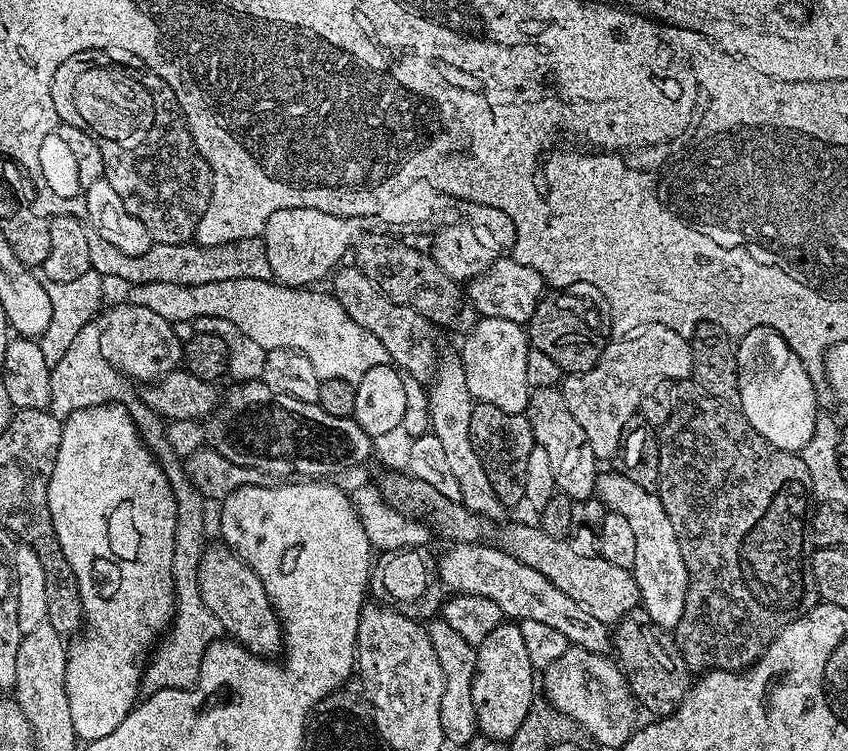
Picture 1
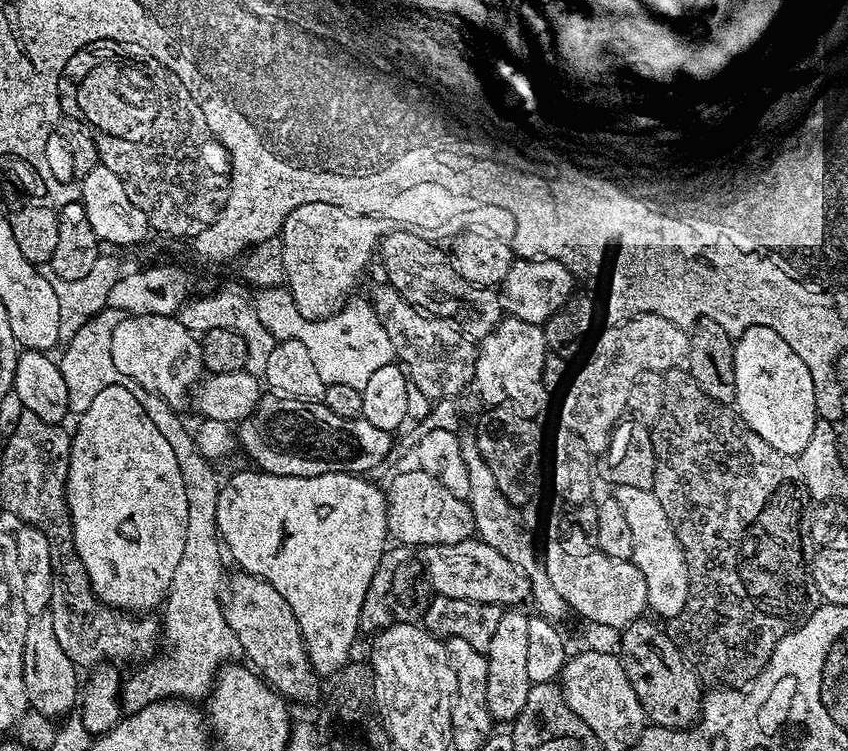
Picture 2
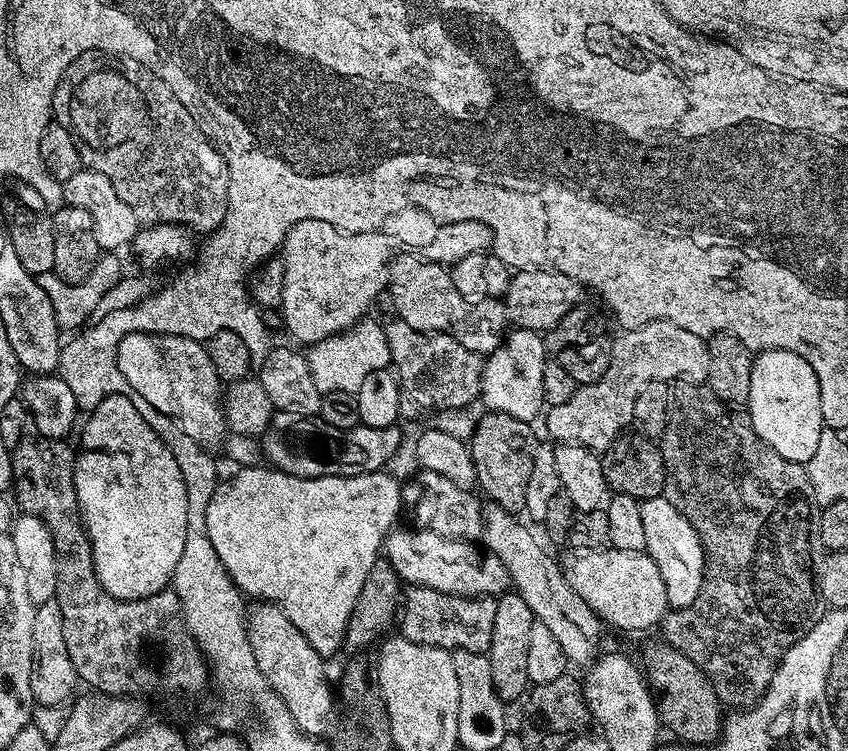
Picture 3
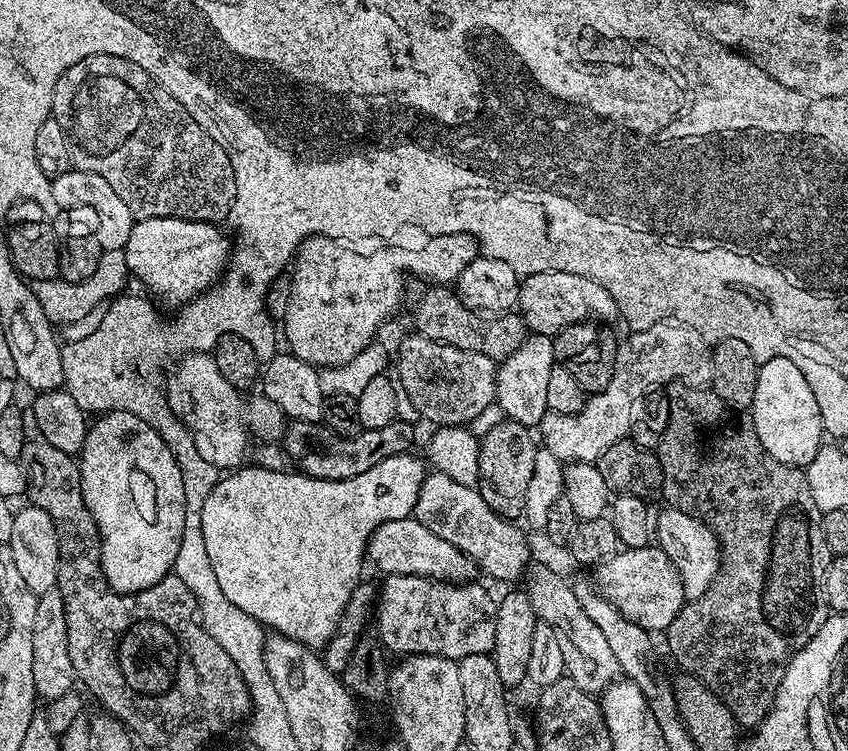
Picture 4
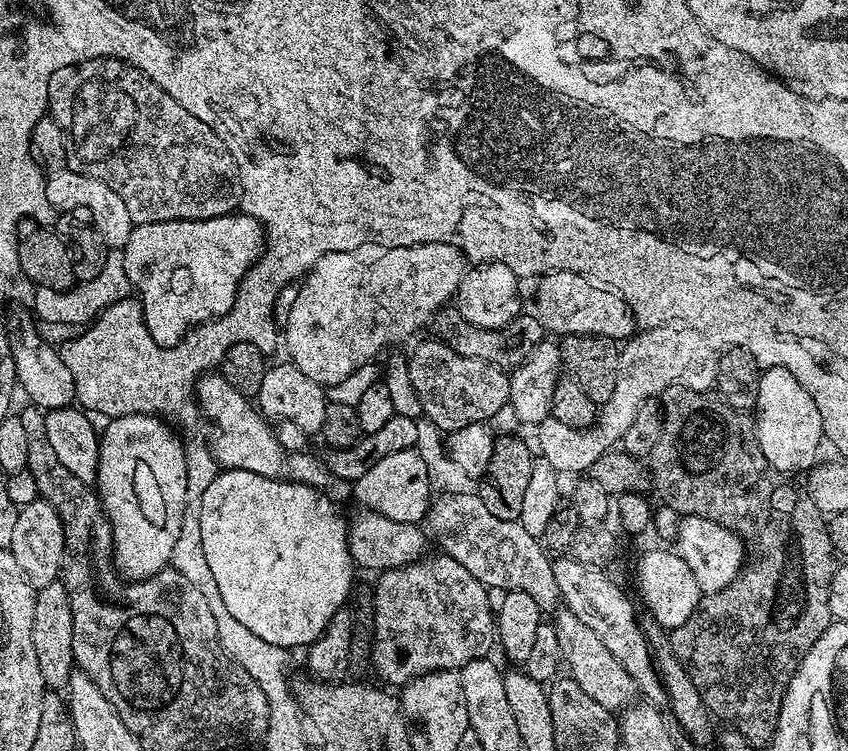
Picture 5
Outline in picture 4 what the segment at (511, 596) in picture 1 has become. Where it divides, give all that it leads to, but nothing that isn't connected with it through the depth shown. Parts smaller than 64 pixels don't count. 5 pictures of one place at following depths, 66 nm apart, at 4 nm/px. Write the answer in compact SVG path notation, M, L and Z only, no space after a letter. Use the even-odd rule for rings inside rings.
M407 516L401 520L391 520L377 526L372 537L368 539L367 563L372 563L384 576L425 576L431 580L447 580L449 582L471 581L475 577L472 575L477 575L478 572L472 559L462 550L450 546L450 542L446 542L446 538L438 538L438 534L434 534L434 530L425 521L423 524L422 521L416 519Z

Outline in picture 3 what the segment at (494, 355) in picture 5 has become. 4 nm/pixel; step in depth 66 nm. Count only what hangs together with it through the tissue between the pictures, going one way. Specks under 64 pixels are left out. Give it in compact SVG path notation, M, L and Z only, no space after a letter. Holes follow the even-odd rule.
M423 255L400 256L391 261L388 270L390 296L396 303L399 319L419 332L442 332L452 336L466 350L486 358L505 338L510 328L508 309L503 299L473 302L458 294L451 271L445 265L433 264Z

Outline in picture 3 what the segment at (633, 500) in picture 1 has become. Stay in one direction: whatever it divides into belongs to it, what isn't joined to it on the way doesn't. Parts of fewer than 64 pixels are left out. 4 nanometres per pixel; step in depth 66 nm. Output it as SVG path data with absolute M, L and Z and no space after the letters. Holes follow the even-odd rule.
M663 495L640 501L640 510L642 526L646 529L646 551L648 557L658 566L662 582L666 582L669 609L690 606L690 602L698 598L698 590L702 590L704 581L704 547L700 535Z

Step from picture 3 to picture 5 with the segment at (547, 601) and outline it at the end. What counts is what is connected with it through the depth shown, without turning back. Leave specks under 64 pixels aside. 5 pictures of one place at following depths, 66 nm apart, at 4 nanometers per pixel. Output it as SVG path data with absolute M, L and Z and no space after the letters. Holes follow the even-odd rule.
M567 610L557 611L556 614L554 623L558 634L558 646L563 663L566 665L567 675L599 705L611 710L627 708L637 699L638 691L630 674L619 664L618 658L610 654L603 646L602 640L574 614Z

